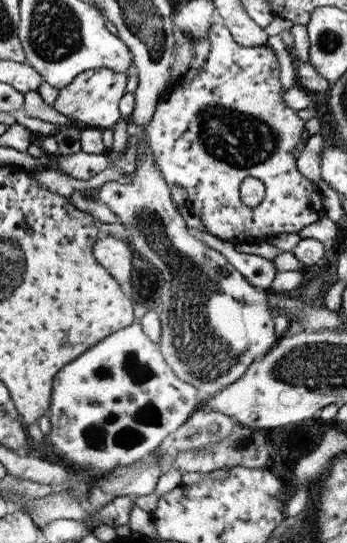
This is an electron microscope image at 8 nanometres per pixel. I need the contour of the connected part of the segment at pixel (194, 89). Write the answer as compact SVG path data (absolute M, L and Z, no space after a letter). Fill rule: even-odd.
M215 18L207 35L209 55L203 69L190 83L167 90L155 106L147 127L129 136L126 146L118 155L111 155L114 167L106 166L91 178L81 180L71 178L53 168L29 171L32 183L44 187L48 192L66 199L74 192L98 189L102 183L119 181L122 175L132 176L138 165L138 144L150 147L152 161L156 163L166 186L180 185L186 193L186 206L206 227L206 232L214 237L231 241L234 244L246 241L265 240L279 233L297 233L301 227L314 223L323 215L317 184L304 178L296 168L298 158L294 149L300 145L305 122L298 114L284 104L281 97L283 89L279 83L279 64L270 46L240 47L229 29ZM245 177L262 181L265 187L264 199L255 207L247 207L240 202L240 182Z

